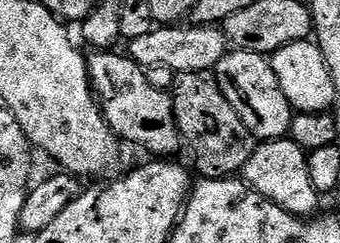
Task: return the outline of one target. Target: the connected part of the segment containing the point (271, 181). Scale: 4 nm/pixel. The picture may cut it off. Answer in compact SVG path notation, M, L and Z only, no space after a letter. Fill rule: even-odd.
M286 138L258 143L245 163L243 179L259 194L273 200L281 208L294 212L297 216L309 218L318 211L316 208L319 199L318 190L311 182L312 173L309 168L309 153L294 140Z

